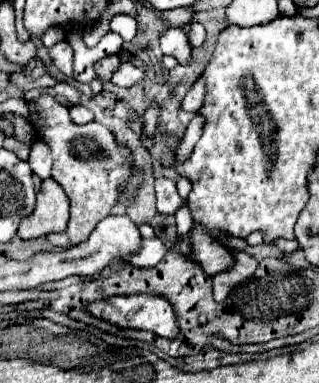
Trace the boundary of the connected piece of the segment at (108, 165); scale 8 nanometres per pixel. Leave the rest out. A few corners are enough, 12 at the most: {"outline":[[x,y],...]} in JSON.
{"outline":[[51,96],[29,100],[81,244],[111,214],[131,152],[97,146]]}

